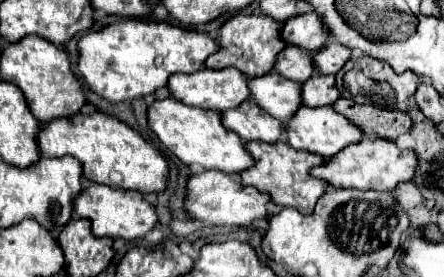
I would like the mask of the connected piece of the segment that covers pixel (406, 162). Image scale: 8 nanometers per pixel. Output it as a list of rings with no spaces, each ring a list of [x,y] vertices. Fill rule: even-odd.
[[[363,138],[361,142],[343,148],[329,162],[311,170],[313,176],[327,180],[335,188],[357,188],[357,190],[393,190],[401,182],[409,182],[417,170],[415,150],[401,150],[391,140]]]

